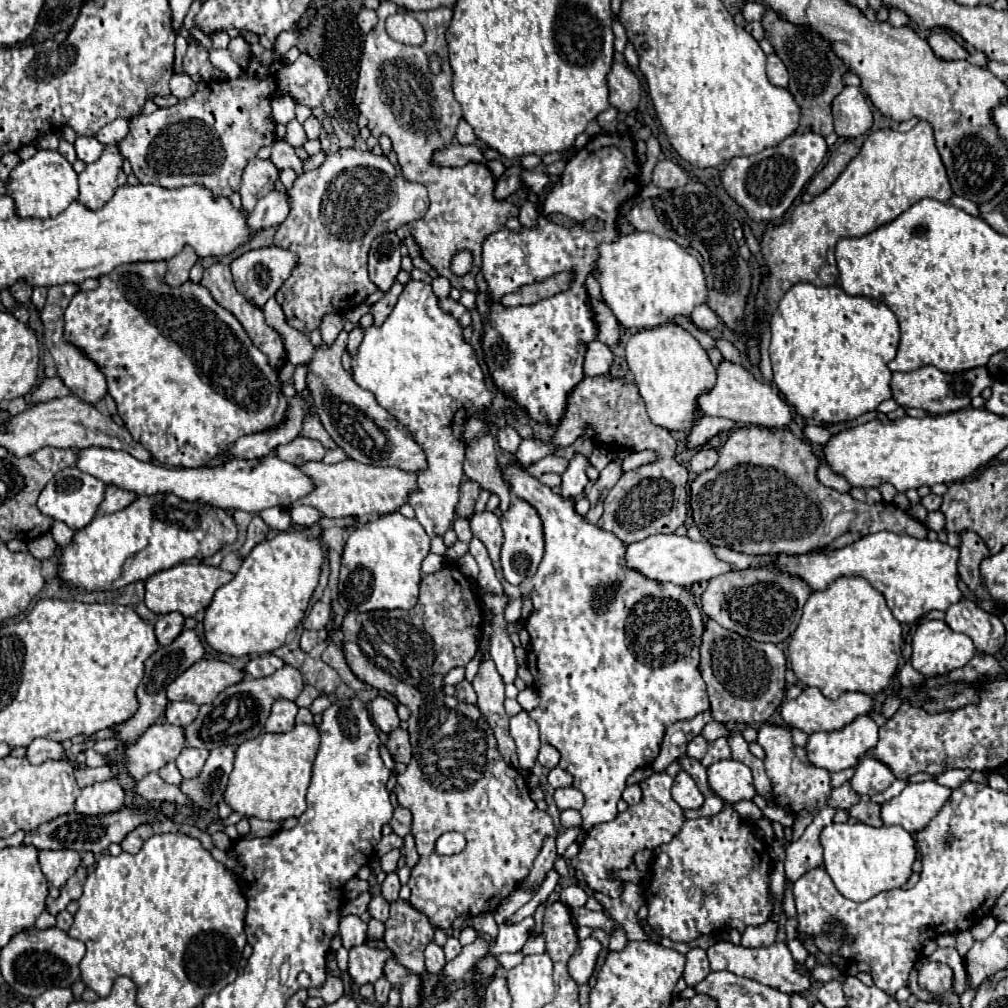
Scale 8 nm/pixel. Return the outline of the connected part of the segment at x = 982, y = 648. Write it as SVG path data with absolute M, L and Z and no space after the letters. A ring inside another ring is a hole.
M961 599L951 605L945 611L945 623L955 633L969 635L979 653L995 655L1005 645L1005 627L999 617L983 611L971 599Z

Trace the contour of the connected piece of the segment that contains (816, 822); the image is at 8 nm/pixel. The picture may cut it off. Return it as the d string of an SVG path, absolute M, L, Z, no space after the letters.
M825 807L813 819L813 823L805 829L805 833L787 845L787 859L785 859L785 877L793 885L803 873L817 869L823 865L823 849L819 845L819 833L825 825L831 823L837 811Z

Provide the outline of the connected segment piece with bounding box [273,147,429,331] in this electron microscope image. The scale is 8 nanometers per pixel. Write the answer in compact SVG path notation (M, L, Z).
M353 147L329 153L319 169L307 171L301 177L297 177L289 193L291 211L289 217L279 225L273 243L275 247L289 249L299 255L297 269L281 287L285 295L283 311L287 317L297 317L305 321L307 331L317 329L323 315L347 313L355 305L363 303L367 295L377 291L377 287L367 277L367 253L371 249L371 241L379 233L399 229L401 225L421 219L429 207L429 199L425 197L423 185L407 181L401 169L393 167L385 155L375 155L371 151L361 151Z

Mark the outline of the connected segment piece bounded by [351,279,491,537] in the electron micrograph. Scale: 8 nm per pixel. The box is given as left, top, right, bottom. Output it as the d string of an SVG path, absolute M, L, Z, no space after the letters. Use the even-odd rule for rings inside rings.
M411 279L411 281L405 285L403 293L399 295L399 301L397 301L395 309L393 309L393 313L385 319L385 323L383 323L383 325L371 325L371 327L363 329L363 341L361 341L359 349L353 353L353 357L351 357L351 369L353 369L353 381L355 381L361 389L371 391L371 393L375 395L377 403L379 403L383 409L387 409L399 423L403 423L403 425L413 433L413 439L423 447L423 451L425 451L425 455L427 455L427 461L429 461L429 469L417 473L417 477L419 477L419 493L409 495L409 505L415 509L417 521L425 527L425 531L427 531L431 537L433 537L433 535L443 535L443 533L451 527L451 523L453 523L455 505L457 505L457 501L459 501L459 485L461 485L461 479L463 479L463 475L465 475L465 473L463 473L463 455L465 455L463 423L465 423L465 419L475 417L479 409L487 409L487 407L489 407L489 401L491 401L491 393L489 393L487 387L485 387L485 379L483 379L481 367L479 367L479 363L477 363L477 359L475 359L475 351L473 351L473 347L471 347L469 343L465 343L463 337L461 337L461 325L459 325L451 315L447 315L447 313L443 313L443 311L439 309L437 297L435 297L435 293L431 291L431 285L429 285L429 283L425 283L425 281L413 281L413 279Z

